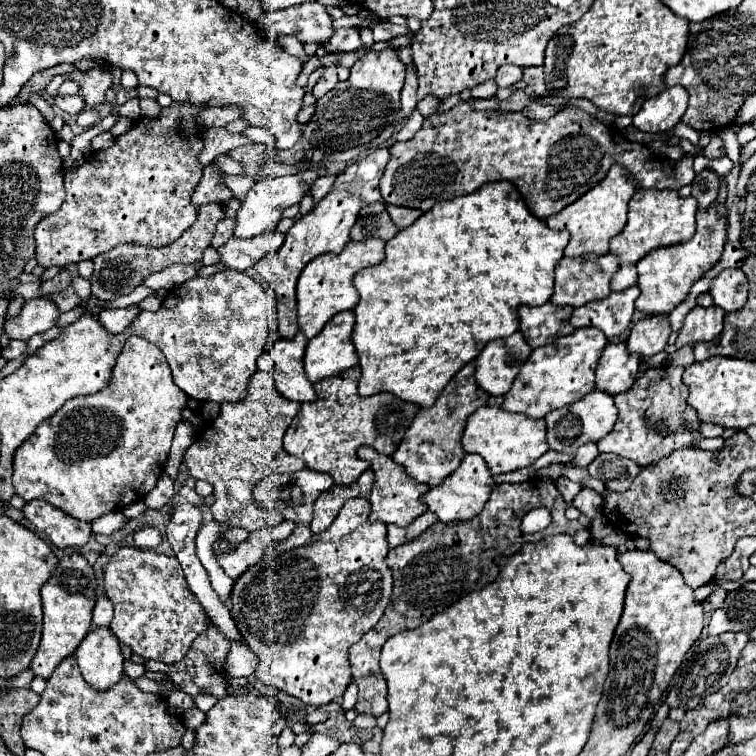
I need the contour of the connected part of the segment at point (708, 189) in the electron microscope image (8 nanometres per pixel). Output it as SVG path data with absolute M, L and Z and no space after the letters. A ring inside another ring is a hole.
M702 170L700 174L696 174L692 186L692 198L696 198L698 208L708 208L716 196L718 196L718 186L720 186L720 178L716 172L712 170Z

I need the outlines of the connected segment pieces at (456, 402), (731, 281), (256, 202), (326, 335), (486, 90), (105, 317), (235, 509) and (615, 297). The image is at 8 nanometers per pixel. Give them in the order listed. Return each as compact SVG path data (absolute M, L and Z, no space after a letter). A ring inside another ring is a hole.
M470 362L462 370L458 370L458 374L454 374L454 378L440 392L432 408L420 408L414 422L408 426L398 450L392 454L394 462L398 462L406 470L406 474L410 474L410 478L414 478L416 482L438 486L462 462L464 450L460 444L460 436L462 436L466 418L474 410L484 406L486 400L488 400L488 394L476 384L474 362ZM470 368L472 368L472 376L470 376Z
M740 268L722 270L710 284L710 296L726 312L740 310L748 298L748 282Z
M282 176L282 178L264 178L258 184L254 184L248 192L244 202L240 204L238 212L236 212L236 226L234 226L234 236L238 238L254 238L262 232L272 230L278 220L282 218L282 212L292 206L298 204L302 200L302 196L308 192L308 188L300 182L298 176Z
M352 310L338 312L318 336L308 340L304 356L304 372L310 382L336 376L358 364L352 344L354 314Z
M492 80L472 88L472 98L492 98L494 94L496 94L496 84Z
M128 306L128 308L112 308L112 310L102 310L98 314L100 324L110 332L110 334L120 334L124 332L134 316L140 312L138 306Z
M258 370L250 379L248 393L242 402L224 402L218 416L202 428L198 440L186 450L184 464L188 474L206 480L214 488L218 500L218 520L230 526L258 532L282 522L282 514L274 510L262 510L252 500L252 488L268 474L298 472L304 468L300 458L286 454L282 448L282 436L300 410L300 402L290 402L278 394L270 374Z
M630 286L622 292L612 292L608 298L574 308L570 324L574 328L594 326L602 330L608 340L614 340L628 328L638 294L640 294L640 288Z

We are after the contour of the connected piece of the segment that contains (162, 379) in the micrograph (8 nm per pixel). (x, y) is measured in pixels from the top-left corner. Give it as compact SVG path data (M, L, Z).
M130 336L130 338L126 340L126 344L124 344L124 350L120 352L120 356L118 356L118 360L116 360L116 366L114 366L114 370L112 370L112 378L110 378L108 386L104 386L104 388L102 388L100 392L96 392L96 394L70 398L52 418L44 420L44 422L36 428L36 432L16 450L16 454L14 454L14 474L12 474L12 482L14 482L16 494L22 496L26 502L36 500L36 498L46 500L46 502L50 502L52 506L56 506L56 508L60 508L62 512L66 512L68 516L72 516L72 518L76 518L76 520L84 520L84 522L92 522L92 520L96 520L98 516L102 516L102 514L106 514L106 512L122 510L122 508L126 508L128 504L142 500L142 498L156 486L156 482L158 482L158 478L160 478L160 474L162 474L162 470L164 470L164 464L166 464L166 458L168 458L168 452L170 452L170 444L172 444L172 436L174 436L174 428L176 428L176 424L182 420L180 410L186 406L186 400L188 400L188 396L186 396L186 394L174 384L174 380L172 380L172 372L170 372L170 366L168 366L168 362L166 362L164 354L162 354L156 346L152 346L152 342L146 342L146 340L140 338L140 336Z

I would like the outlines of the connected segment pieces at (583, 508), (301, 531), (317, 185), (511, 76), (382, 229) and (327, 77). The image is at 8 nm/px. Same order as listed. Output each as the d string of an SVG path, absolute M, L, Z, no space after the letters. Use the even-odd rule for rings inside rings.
M582 488L578 494L576 494L576 498L574 498L574 502L572 502L586 518L594 518L596 514L600 514L602 512L602 498L600 498L600 494L596 494L594 490L590 490L590 488Z
M296 522L294 524L294 530L292 530L292 534L288 536L288 538L284 538L284 540L280 540L280 544L278 544L278 550L290 550L290 548L296 548L296 546L304 546L308 540L312 538L312 532L310 532L310 528L308 528L308 524L302 524L302 522Z
M320 176L318 180L314 180L312 186L310 186L310 196L312 196L312 200L318 202L322 196L326 196L326 194L330 192L332 184L334 184L334 176Z
M506 64L506 66L500 66L500 68L498 68L498 72L496 72L496 76L494 76L494 82L496 82L500 88L506 88L506 86L516 84L520 78L522 78L522 68L512 66L512 64Z
M374 202L374 204L368 204L362 208L362 212L358 214L358 222L354 224L350 236L352 236L352 240L364 240L364 238L376 236L386 242L396 232L398 232L398 228L390 220L384 202Z
M330 64L330 66L326 66L324 74L320 76L320 80L314 84L312 94L314 94L316 98L322 98L328 90L332 90L332 88L336 86L336 82L338 82L338 76L336 76L336 66L334 66L334 64Z

